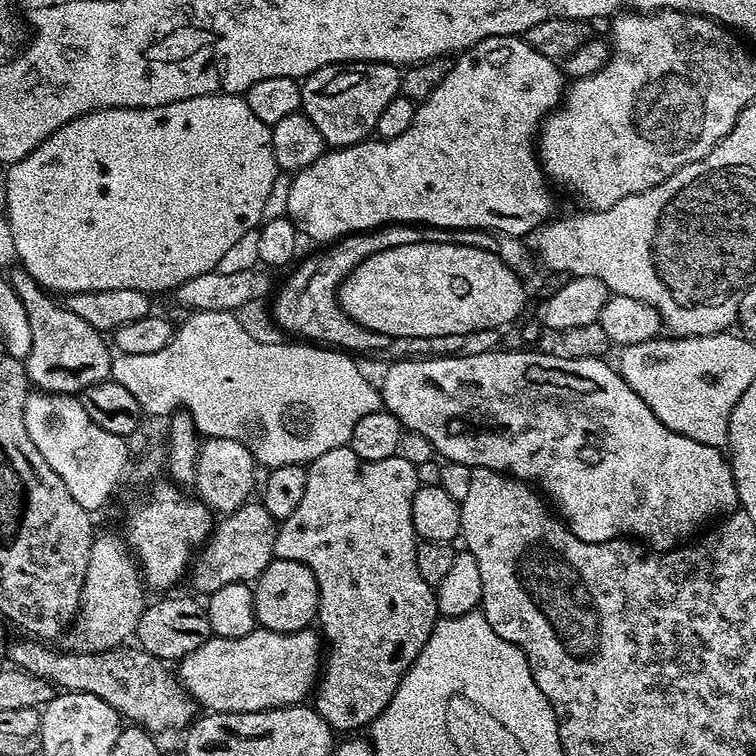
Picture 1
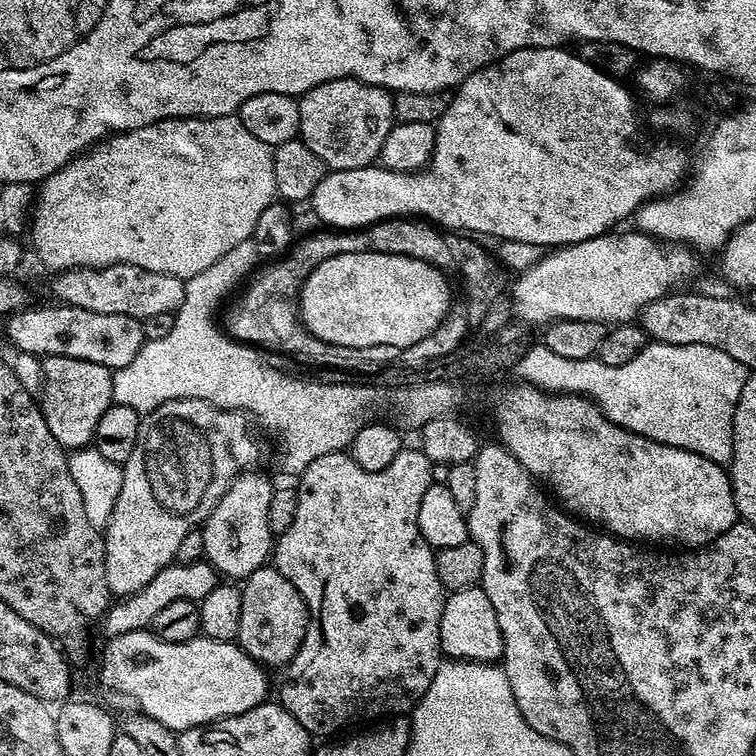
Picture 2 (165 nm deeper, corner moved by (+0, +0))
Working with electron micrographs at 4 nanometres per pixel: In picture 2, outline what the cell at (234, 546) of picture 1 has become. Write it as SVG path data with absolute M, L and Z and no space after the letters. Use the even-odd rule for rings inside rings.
M201 558L194 561L193 564L179 564L173 562L168 564L142 590L134 594L117 599L104 614L104 619L100 621L99 631L105 632L105 637L121 636L131 632L142 632L151 629L154 618L158 618L158 613L173 602L182 602L183 600L195 600L199 602L214 590L218 583L218 573L207 560Z

